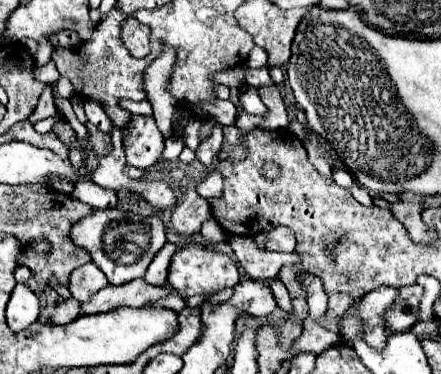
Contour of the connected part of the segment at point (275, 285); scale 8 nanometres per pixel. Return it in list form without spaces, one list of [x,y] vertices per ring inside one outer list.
[[[276,280],[276,282],[272,282],[272,292],[274,292],[274,296],[276,296],[276,302],[278,302],[278,306],[282,308],[282,310],[288,310],[290,312],[290,296],[288,296],[288,290],[286,290],[286,286],[280,282],[280,280]]]

